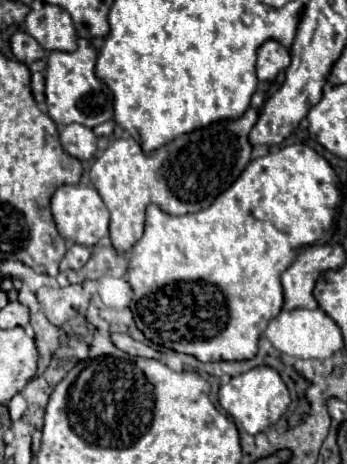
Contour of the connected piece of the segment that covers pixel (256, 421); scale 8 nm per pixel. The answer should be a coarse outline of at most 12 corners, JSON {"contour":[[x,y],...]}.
{"contour":[[254,367],[218,393],[250,435],[274,425],[290,405],[276,369]]}

